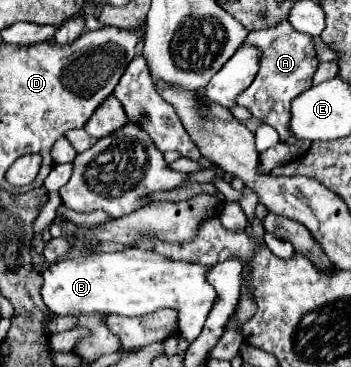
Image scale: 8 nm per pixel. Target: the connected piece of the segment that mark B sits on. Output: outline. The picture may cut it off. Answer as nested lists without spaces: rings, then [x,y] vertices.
[[[128,249],[122,253],[76,255],[60,259],[42,271],[44,283],[40,295],[46,307],[56,315],[88,315],[116,313],[124,317],[140,317],[162,307],[178,311],[180,333],[194,343],[204,327],[210,307],[214,305],[214,289],[206,281],[208,267],[198,263],[172,261],[152,251]]]

